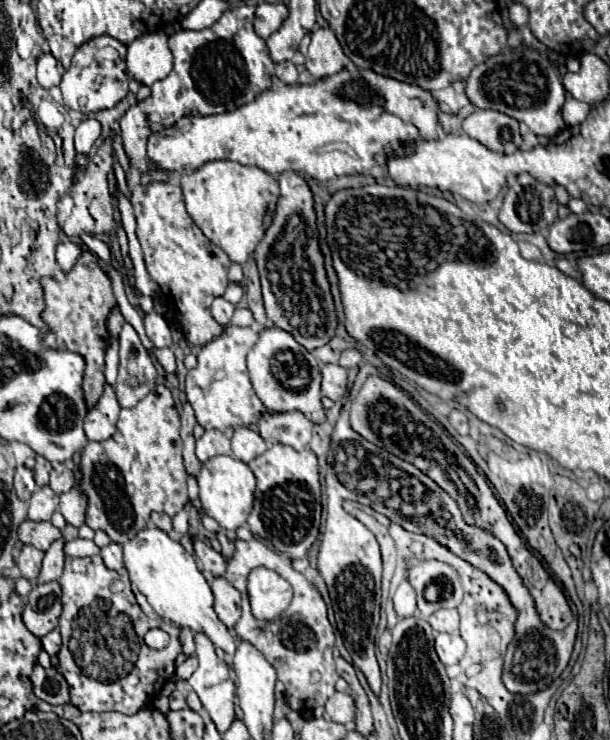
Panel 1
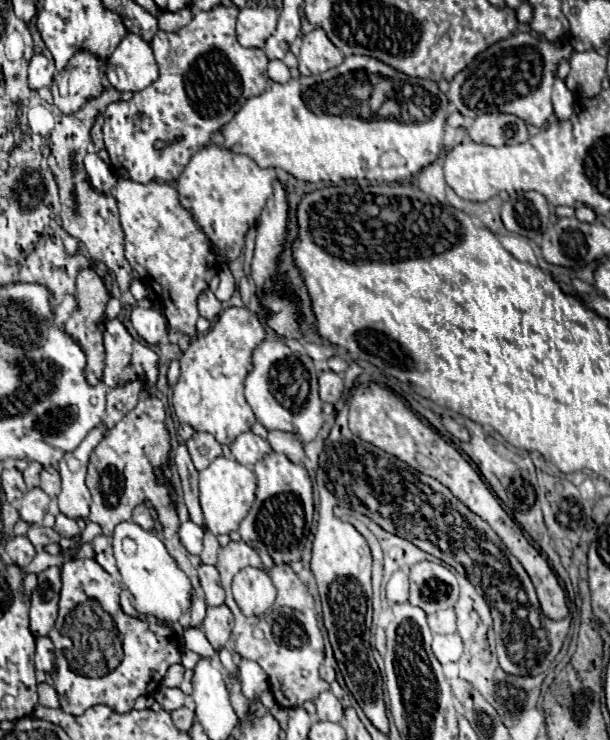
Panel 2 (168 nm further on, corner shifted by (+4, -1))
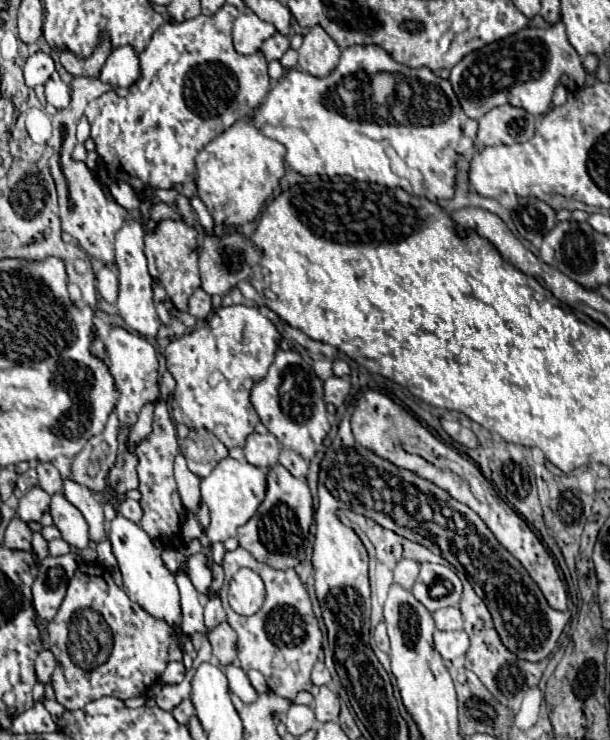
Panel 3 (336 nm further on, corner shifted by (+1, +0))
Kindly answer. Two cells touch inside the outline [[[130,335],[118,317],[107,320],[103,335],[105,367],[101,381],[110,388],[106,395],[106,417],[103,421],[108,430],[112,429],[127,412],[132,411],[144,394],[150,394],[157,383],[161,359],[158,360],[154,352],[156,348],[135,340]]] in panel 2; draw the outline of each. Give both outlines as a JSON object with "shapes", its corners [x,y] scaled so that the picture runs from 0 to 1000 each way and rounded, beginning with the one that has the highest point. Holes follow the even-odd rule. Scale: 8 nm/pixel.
{"shapes":[[[[193,428],[175,432],[169,453],[172,496],[166,515],[180,526],[205,522],[210,518],[216,518],[216,515],[231,515],[234,531],[246,532],[257,518],[259,495],[264,491],[264,485],[259,486],[259,481],[252,476],[256,473],[252,468],[244,468],[241,464],[234,464],[234,461],[221,459],[213,453]]],[[[216,515],[205,522],[180,526],[174,534],[172,578],[184,580],[208,557],[218,554],[236,534],[231,515]]]]}

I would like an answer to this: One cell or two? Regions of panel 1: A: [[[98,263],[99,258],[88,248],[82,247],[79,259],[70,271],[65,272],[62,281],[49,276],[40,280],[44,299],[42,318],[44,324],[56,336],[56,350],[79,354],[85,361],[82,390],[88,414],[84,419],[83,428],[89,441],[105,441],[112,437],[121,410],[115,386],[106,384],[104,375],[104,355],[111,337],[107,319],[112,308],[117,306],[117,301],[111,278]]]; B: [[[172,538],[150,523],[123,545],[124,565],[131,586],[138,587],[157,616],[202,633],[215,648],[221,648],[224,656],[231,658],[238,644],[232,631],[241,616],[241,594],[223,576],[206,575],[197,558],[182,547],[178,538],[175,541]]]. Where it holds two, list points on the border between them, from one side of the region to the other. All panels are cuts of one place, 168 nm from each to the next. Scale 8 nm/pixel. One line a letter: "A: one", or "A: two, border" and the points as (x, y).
A: two, border (105, 383), (97, 402), (88, 410)
B: two, border (207, 575), (207, 583), (213, 597), (213, 611), (217, 618), (231, 631)

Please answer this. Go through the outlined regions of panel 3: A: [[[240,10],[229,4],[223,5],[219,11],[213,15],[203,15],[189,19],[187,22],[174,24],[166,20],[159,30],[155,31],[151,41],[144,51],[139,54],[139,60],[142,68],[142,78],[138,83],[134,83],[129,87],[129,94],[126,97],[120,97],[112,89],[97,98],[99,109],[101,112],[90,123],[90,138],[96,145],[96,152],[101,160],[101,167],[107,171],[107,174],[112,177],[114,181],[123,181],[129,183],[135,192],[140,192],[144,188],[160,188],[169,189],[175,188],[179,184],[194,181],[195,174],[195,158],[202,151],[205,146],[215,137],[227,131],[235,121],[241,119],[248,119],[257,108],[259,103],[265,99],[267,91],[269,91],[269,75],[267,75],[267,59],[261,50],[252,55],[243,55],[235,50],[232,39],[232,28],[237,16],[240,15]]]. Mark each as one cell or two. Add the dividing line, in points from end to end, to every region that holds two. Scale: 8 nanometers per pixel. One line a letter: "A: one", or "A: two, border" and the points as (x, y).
A: one

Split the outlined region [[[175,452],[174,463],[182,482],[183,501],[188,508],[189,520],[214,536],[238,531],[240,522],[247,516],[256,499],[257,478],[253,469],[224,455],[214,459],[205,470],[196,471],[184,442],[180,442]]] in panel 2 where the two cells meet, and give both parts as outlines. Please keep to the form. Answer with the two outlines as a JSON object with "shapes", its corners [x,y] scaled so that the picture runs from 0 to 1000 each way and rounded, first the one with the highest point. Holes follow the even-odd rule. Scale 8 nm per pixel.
{"shapes":[[[[295,597],[287,611],[285,626],[289,626],[289,635],[298,651],[300,677],[305,678],[305,686],[308,686],[310,703],[336,714],[334,697],[326,680],[326,636],[318,632],[302,597]]],[[[367,615],[351,620],[336,635],[326,636],[326,680],[336,704],[336,716],[351,722],[351,724],[372,723],[380,718],[390,718],[392,708],[405,697],[413,681],[420,674],[421,646],[415,634],[400,630],[382,618]]]]}

